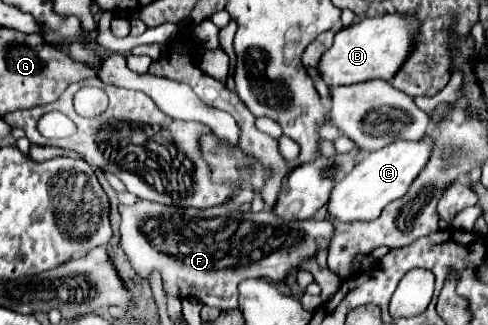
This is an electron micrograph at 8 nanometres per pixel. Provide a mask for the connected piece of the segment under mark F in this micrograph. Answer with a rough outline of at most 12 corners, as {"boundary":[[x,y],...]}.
{"boundary":[[119,205],[119,247],[163,293],[237,307],[333,235],[273,211]]}

